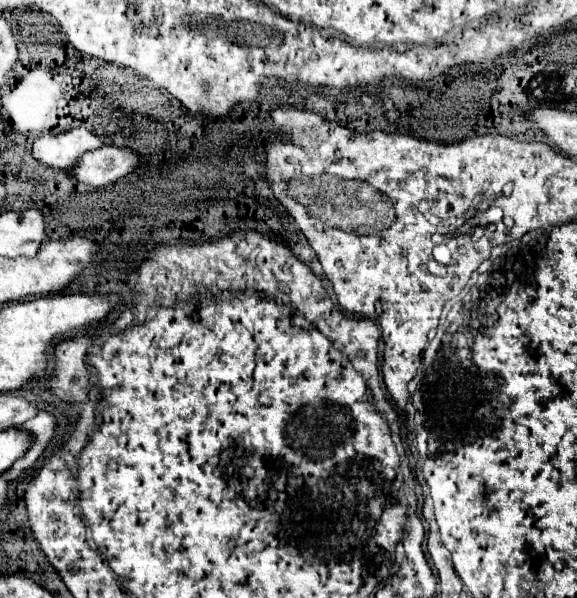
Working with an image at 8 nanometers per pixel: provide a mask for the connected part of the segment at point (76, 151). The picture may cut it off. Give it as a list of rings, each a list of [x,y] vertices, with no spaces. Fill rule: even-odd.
[[[74,128],[70,132],[62,132],[56,136],[40,136],[34,146],[32,154],[38,162],[60,168],[72,170],[76,168],[82,154],[102,148],[104,142],[86,128]]]

